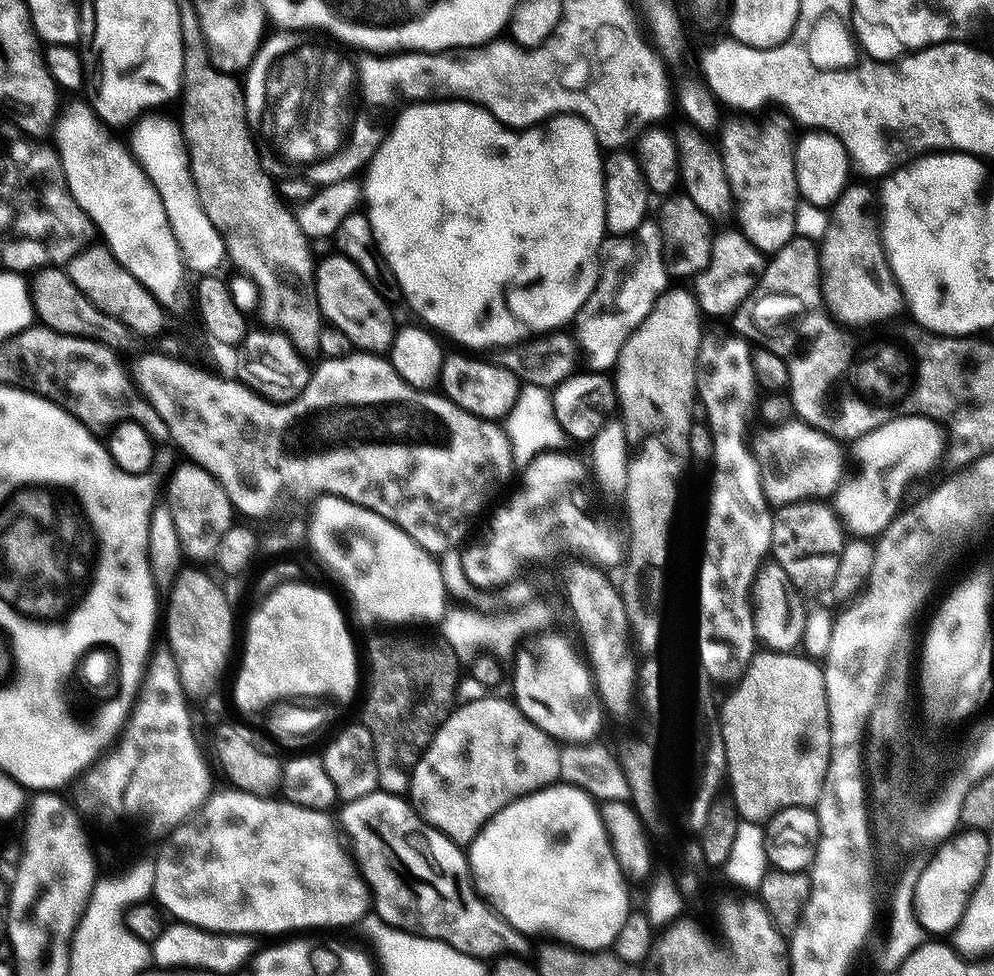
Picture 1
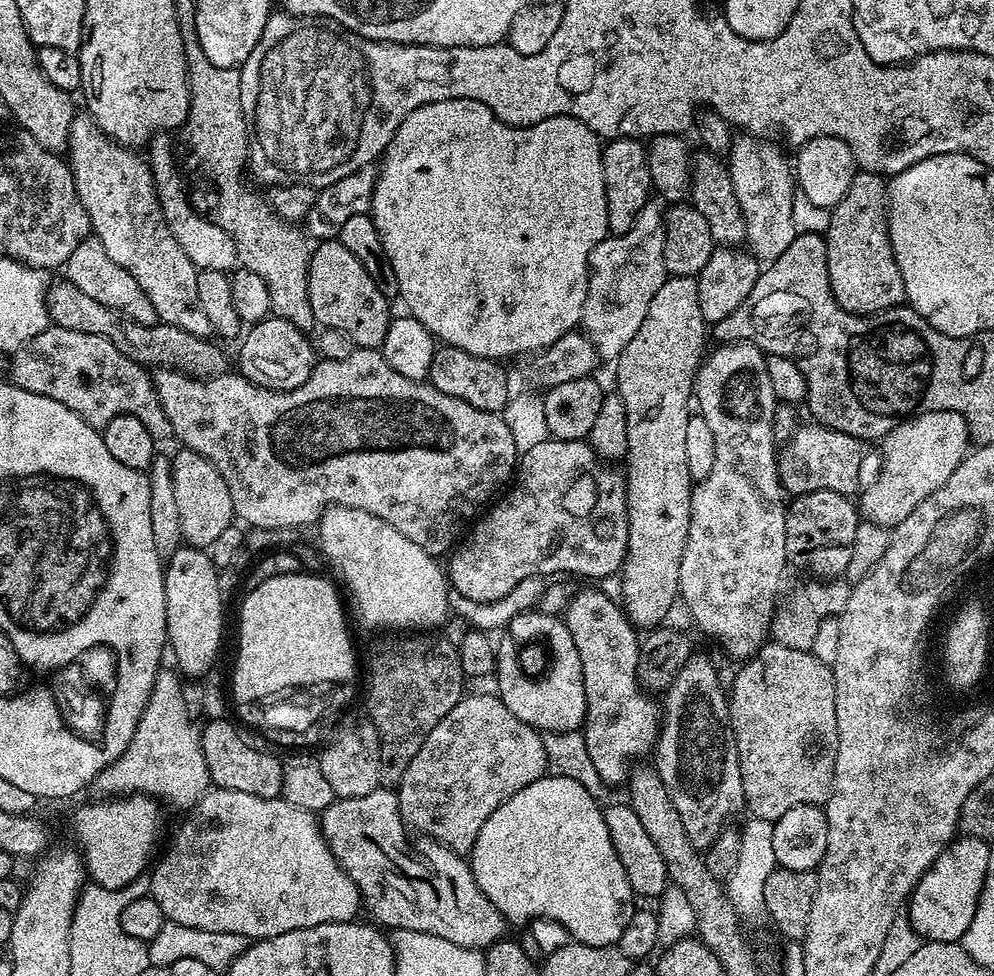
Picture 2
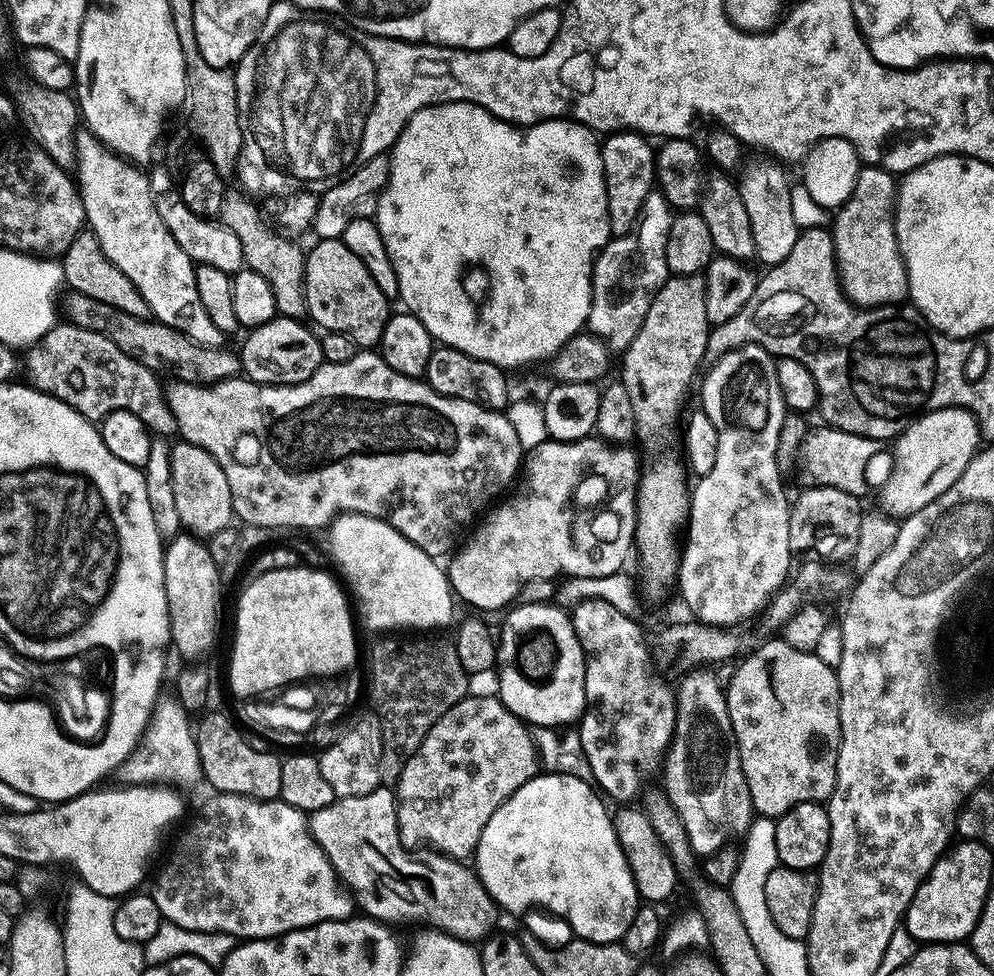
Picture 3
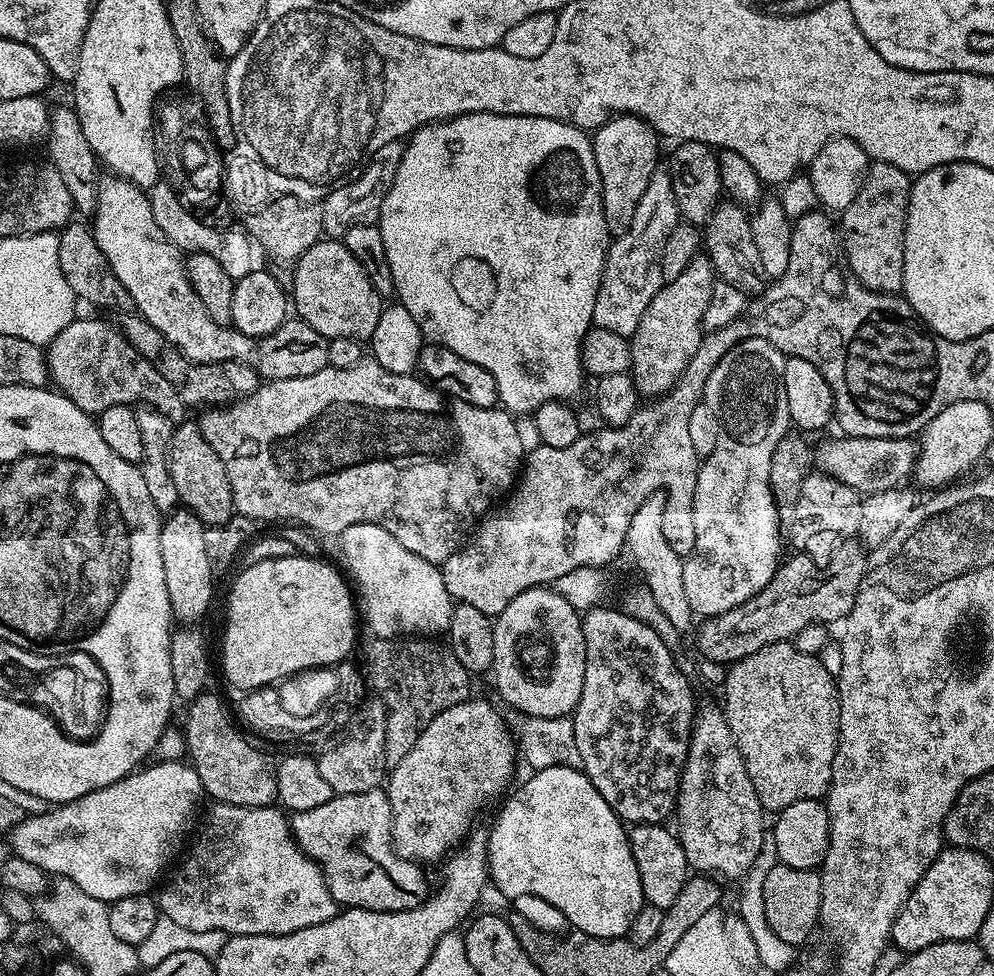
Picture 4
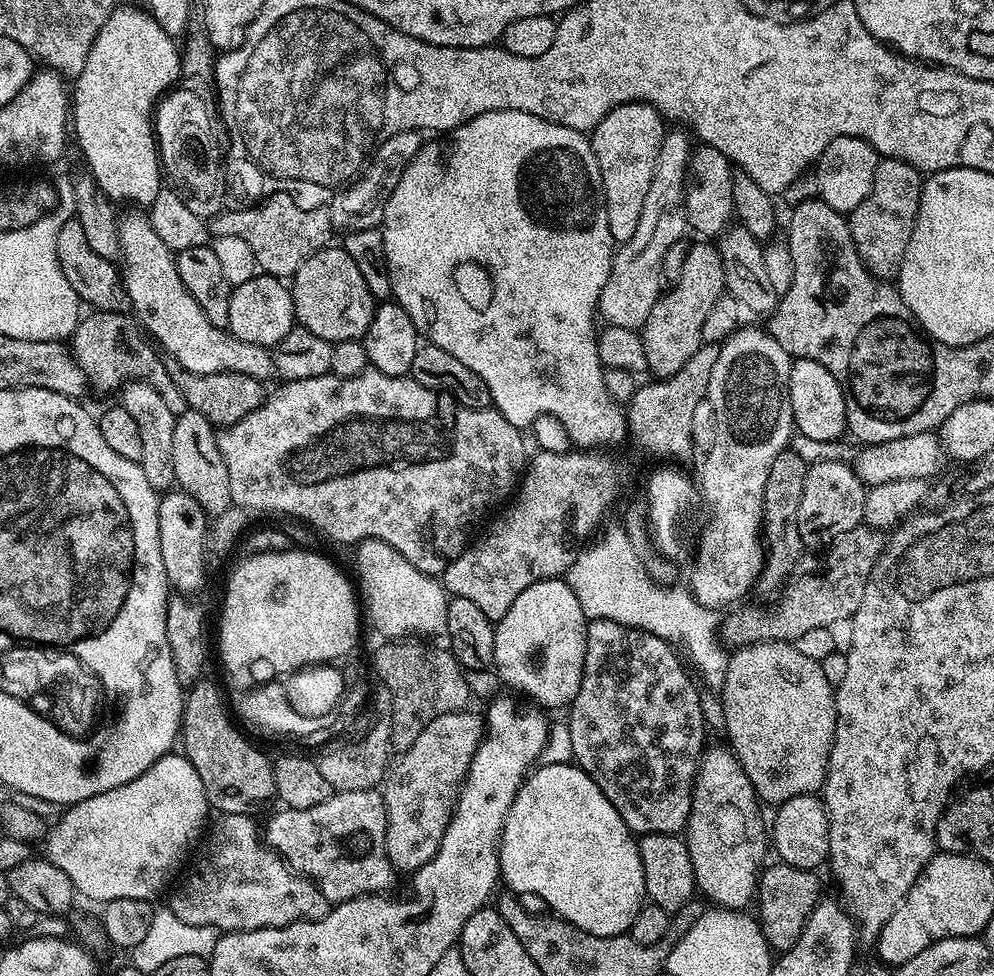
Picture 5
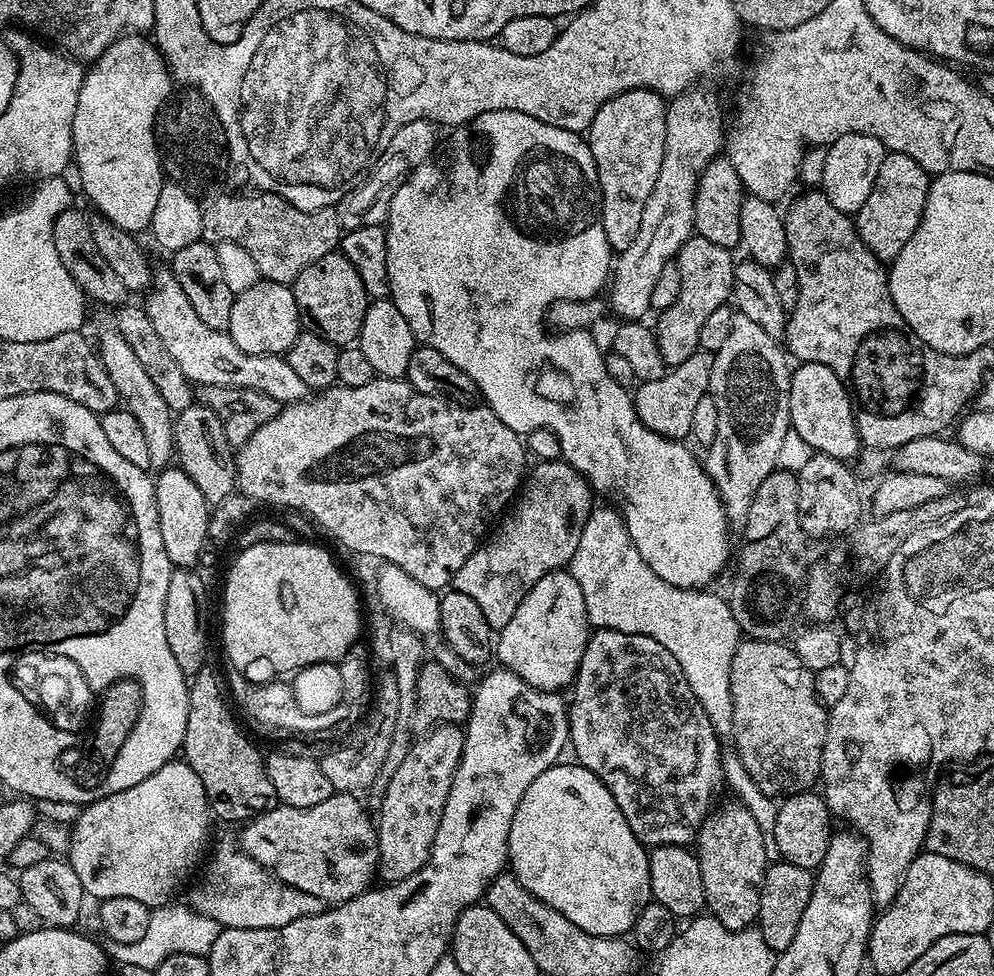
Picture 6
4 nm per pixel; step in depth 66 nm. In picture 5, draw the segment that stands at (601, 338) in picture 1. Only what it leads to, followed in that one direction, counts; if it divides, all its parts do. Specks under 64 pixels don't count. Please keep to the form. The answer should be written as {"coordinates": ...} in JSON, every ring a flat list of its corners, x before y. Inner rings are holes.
{"coordinates":[[676,130,680,132,669,131,665,135,664,141,662,142,662,150,658,150,658,162,654,166,654,178,650,181,650,190,646,194,646,203,642,206,642,218,638,218,638,230,634,230,634,238,630,238,630,242,619,245,615,249,612,258,612,269,610,270,610,278,606,278,606,282,599,285,598,291,600,294,600,302,598,305,598,312,601,317,605,316,605,321,608,324,613,324,614,326,626,326,627,328,635,328,637,330,643,329,646,318,650,318,650,310,654,310,654,302,659,300,662,295,662,258,666,258,666,250,670,250,670,246,674,246,674,242,679,240,684,240,686,234,686,229,688,228,688,219,684,213,684,175,688,169,688,160,692,156,694,151,694,140,687,131]]}

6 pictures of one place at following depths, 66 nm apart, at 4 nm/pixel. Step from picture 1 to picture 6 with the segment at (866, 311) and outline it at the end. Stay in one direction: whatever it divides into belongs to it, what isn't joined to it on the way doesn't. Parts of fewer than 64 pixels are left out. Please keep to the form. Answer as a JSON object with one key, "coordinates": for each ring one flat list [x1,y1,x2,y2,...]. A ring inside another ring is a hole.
{"coordinates":[[888,152,882,158,882,166,878,170,878,178,874,178,874,190,862,202,862,206,854,213,854,223,862,242,881,262,891,262,902,254,906,242,910,242,910,234,918,230,918,222,922,222,922,210,926,210,926,198,930,173,910,154]]}

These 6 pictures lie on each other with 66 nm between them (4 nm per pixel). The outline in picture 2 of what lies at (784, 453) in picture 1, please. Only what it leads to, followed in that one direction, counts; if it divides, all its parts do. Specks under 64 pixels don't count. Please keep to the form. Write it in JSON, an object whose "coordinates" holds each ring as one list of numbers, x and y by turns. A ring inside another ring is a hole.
{"coordinates":[[811,426,796,428,792,437,792,456,779,461,779,487,789,497,805,496,811,492,839,492,852,494,860,484,860,448,861,441,845,432,835,432,832,428]]}

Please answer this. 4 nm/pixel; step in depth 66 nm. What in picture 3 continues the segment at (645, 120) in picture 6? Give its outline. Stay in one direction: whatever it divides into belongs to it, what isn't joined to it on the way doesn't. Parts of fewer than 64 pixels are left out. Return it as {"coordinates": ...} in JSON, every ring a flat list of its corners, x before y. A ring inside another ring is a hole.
{"coordinates":[[621,130,603,137,600,144,602,170,606,182,606,202,613,237,629,235,640,220,642,202,656,184,656,152,641,133]]}

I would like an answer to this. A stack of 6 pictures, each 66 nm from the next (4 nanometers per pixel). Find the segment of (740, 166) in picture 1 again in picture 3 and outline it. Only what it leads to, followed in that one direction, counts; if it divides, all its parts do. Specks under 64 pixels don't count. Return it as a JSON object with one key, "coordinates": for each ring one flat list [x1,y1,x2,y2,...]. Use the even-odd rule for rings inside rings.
{"coordinates":[[777,163,752,164,743,169,744,178,739,179,738,187,742,202,746,205,746,214,750,214,750,231,754,233,755,259,761,260,764,266,782,262,790,254,794,242,800,237,802,229,794,222,790,211,790,190,792,184,788,176]]}

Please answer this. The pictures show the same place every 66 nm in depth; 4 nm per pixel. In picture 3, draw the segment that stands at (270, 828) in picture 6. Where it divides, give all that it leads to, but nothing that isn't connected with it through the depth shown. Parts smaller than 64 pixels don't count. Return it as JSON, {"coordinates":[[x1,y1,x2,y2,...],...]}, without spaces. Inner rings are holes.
{"coordinates":[[381,786,370,794,337,798,330,806,308,816,308,830,363,915,381,922,429,920,433,929,469,942,483,941,497,927,498,905,467,863,441,856,439,852,415,852,404,847,396,829,396,798,391,787]]}

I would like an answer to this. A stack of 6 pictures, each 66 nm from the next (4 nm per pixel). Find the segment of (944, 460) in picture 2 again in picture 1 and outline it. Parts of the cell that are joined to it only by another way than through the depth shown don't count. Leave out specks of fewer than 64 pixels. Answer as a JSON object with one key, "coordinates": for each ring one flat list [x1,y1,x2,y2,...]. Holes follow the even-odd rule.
{"coordinates":[[896,416,854,441,856,473,851,473,834,493,836,515,853,537,876,538,888,529,888,523,901,511,900,499,908,483,945,453,946,439,940,427,930,416]]}

